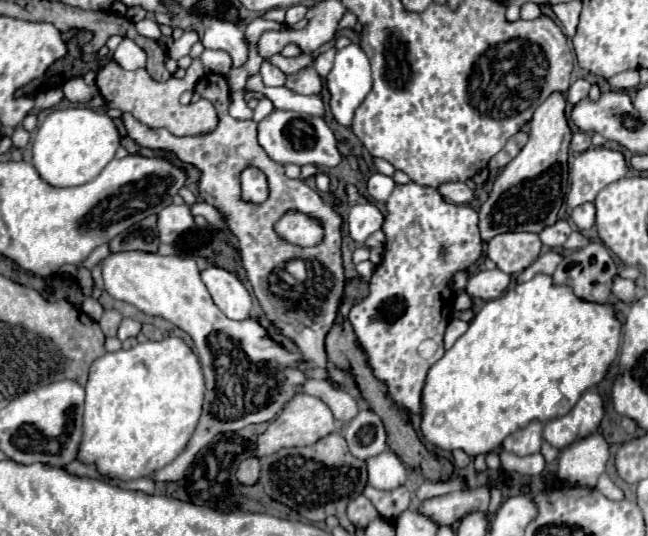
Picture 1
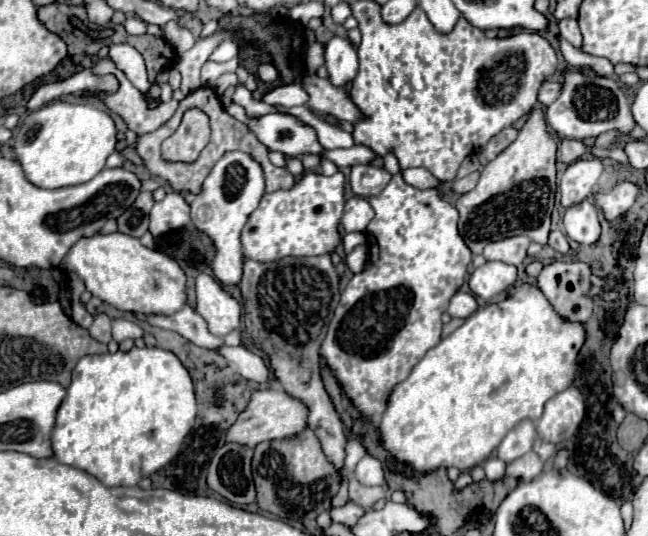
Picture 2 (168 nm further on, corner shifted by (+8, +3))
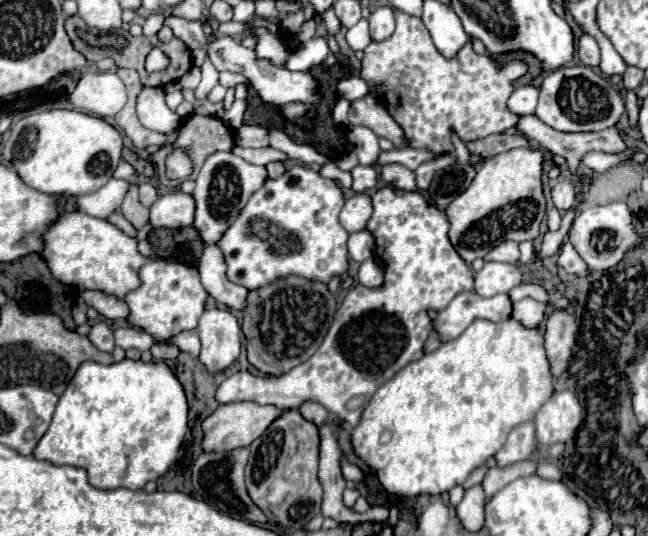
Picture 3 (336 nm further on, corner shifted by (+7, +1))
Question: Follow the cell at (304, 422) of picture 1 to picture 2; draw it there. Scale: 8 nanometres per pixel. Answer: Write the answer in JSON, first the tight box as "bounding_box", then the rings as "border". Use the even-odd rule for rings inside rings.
{"bounding_box":[226,390,308,448],"border":[[[256,390],[250,398],[250,404],[238,414],[236,422],[226,430],[226,442],[236,442],[254,448],[264,440],[290,438],[306,428],[308,408],[298,400],[288,396],[284,390]]]}

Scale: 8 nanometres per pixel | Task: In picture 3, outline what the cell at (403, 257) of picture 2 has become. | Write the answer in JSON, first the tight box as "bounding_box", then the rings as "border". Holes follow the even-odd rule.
{"bounding_box":[217,186,473,428],"border":[[[391,186],[379,188],[371,196],[371,202],[373,202],[373,216],[367,222],[367,230],[375,238],[377,258],[381,258],[381,262],[385,264],[385,278],[383,278],[385,282],[377,288],[367,288],[361,284],[353,286],[343,298],[341,306],[337,308],[333,324],[321,348],[307,362],[295,366],[291,372],[283,374],[281,378],[273,378],[273,376],[259,378],[259,376],[251,376],[249,372],[231,374],[217,388],[217,400],[221,404],[253,400],[259,404],[273,404],[281,410],[295,410],[305,400],[313,400],[323,404],[333,416],[349,424],[349,428],[355,428],[375,390],[383,382],[393,378],[401,368],[419,360],[425,354],[423,346],[429,334],[433,332],[433,320],[429,316],[429,310],[441,312],[459,292],[473,290],[473,272],[469,264],[457,254],[457,250],[453,248],[449,240],[449,234],[447,234],[449,220],[443,210],[429,204],[419,190],[397,192]]]}

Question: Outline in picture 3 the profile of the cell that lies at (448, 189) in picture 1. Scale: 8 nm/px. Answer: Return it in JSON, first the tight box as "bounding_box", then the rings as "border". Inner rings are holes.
{"bounding_box":[381,164,415,190],"border":[[[399,164],[381,166],[381,180],[391,184],[393,188],[415,190],[415,172],[407,170],[405,166],[399,166]]]}

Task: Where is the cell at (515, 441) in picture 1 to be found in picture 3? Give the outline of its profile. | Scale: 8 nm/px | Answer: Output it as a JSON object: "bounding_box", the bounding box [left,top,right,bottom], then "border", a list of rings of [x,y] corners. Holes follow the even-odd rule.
{"bounding_box":[495,422,537,466],"border":[[[525,422],[521,426],[515,426],[509,432],[507,442],[495,454],[495,460],[497,460],[499,466],[511,466],[515,462],[531,458],[535,446],[537,446],[537,442],[535,442],[535,424]]]}

